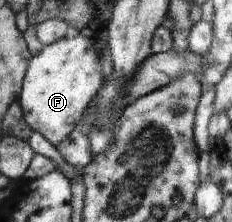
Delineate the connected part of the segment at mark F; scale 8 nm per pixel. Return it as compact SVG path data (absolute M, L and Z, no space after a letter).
M79 33L44 46L29 61L17 100L32 130L43 134L55 147L74 131L104 85L97 53L89 39Z

